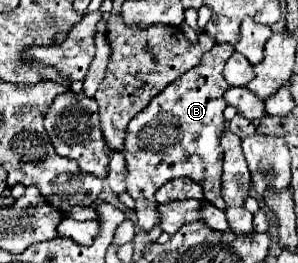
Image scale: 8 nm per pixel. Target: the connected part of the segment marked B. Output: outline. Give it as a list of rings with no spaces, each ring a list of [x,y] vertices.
[[[216,43],[208,53],[202,55],[200,65],[184,73],[180,79],[170,83],[160,91],[146,109],[142,109],[126,129],[126,165],[128,165],[128,195],[136,201],[138,227],[150,231],[160,225],[156,215],[156,197],[154,193],[168,181],[186,177],[204,187],[204,199],[214,207],[224,211],[222,189],[222,161],[224,151],[220,147],[220,135],[226,127],[224,109],[224,91],[228,89],[226,79],[222,77],[224,63],[234,53],[230,43]]]

